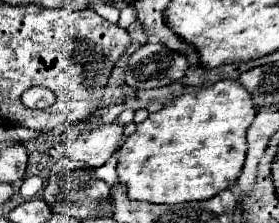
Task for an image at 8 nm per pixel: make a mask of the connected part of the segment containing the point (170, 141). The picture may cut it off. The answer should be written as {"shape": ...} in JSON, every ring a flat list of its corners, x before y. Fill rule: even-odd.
{"shape":[[219,80,209,88,201,88,189,94,171,98,159,112,137,124,137,130,125,140,119,152,117,174,127,188,131,200,145,200,151,204,181,204,193,200,209,200,221,190,229,188,239,178,247,154,245,132,255,118,255,106,251,94,237,80]]}

